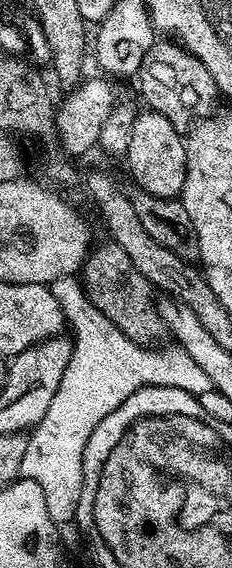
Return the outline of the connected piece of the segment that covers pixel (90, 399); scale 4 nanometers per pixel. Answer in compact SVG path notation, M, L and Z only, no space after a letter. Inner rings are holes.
M76 276L59 277L49 288L62 309L68 328L71 327L75 331L75 337L73 336L70 361L62 373L57 392L53 395L49 407L46 408L45 415L34 427L27 440L25 455L22 456L19 464L19 473L22 478L38 483L50 517L56 524L63 525L63 522L70 522L74 518L76 505L80 501L85 447L96 425L101 423L106 415L115 411L125 399L143 386L177 386L179 390L203 397L212 392L213 385L211 379L203 372L203 368L178 346L172 345L162 352L155 351L156 348L147 348L144 344L139 344L123 334L92 302L83 283Z

